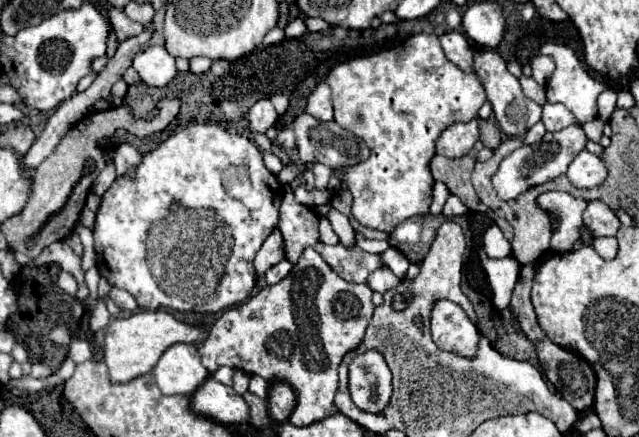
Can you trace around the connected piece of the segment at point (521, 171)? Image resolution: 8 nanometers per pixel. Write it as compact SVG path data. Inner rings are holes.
M566 127L558 133L546 133L538 143L534 145L522 145L518 147L516 151L512 151L508 157L502 159L498 171L492 175L492 185L498 193L498 197L502 201L510 201L510 199L516 199L520 193L536 187L536 185L542 185L542 183L548 183L560 175L566 173L568 165L572 163L572 159L584 149L586 145L586 135L584 135L584 129L582 127Z

